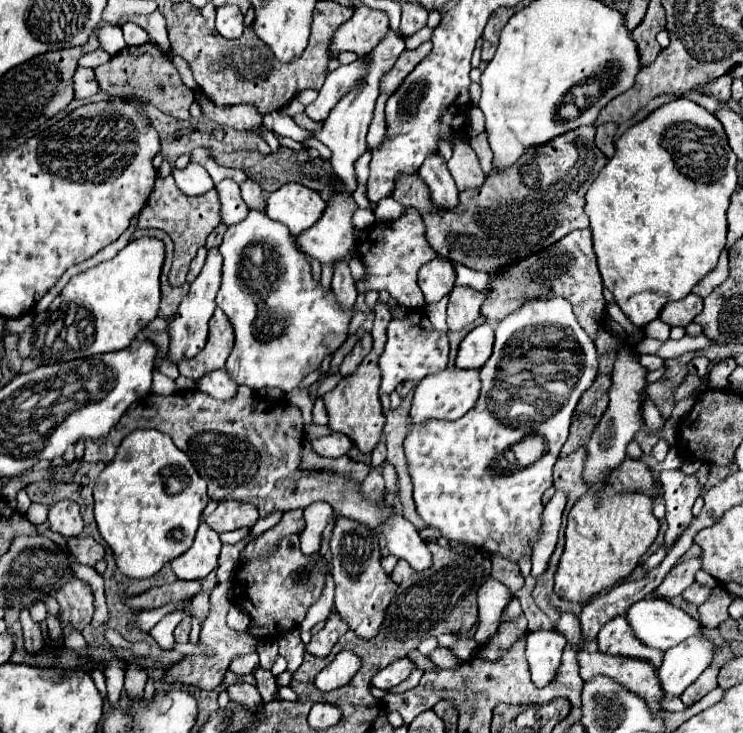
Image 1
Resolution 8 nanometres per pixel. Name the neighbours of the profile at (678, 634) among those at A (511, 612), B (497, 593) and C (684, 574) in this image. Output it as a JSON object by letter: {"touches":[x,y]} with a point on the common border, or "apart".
{"A":"apart","B":"apart","C":{"touches":[660,598]}}

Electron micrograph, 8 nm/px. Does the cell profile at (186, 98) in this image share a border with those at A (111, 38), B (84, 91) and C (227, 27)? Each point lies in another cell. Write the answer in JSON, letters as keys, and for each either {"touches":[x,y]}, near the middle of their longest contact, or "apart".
{"A":{"touches":[119,50]},"B":{"touches":[96,79]},"C":"apart"}

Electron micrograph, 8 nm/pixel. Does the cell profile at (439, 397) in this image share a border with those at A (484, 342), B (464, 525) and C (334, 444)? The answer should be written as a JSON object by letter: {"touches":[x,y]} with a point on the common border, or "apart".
{"A":{"touches":[467,369]},"B":{"touches":[461,416]},"C":"apart"}

